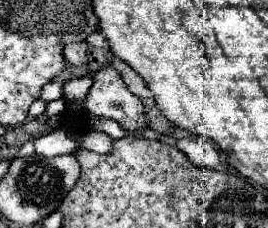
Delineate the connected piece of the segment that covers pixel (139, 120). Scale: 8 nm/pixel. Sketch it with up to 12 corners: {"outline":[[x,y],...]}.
{"outline":[[120,73],[92,75],[86,101],[72,117],[108,117],[122,129],[146,127],[142,101]]}

